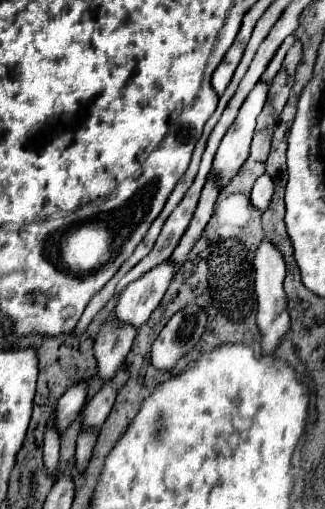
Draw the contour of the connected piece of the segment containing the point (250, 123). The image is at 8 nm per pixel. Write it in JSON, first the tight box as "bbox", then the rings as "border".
{"bbox":[210,81,270,185],"border":[[[258,81],[254,91],[250,91],[246,101],[242,103],[236,121],[230,125],[230,129],[226,131],[226,135],[224,135],[220,147],[218,147],[218,153],[214,157],[214,165],[212,165],[210,175],[218,175],[220,185],[230,181],[248,157],[256,117],[264,107],[268,87],[270,87],[268,83]]]}

